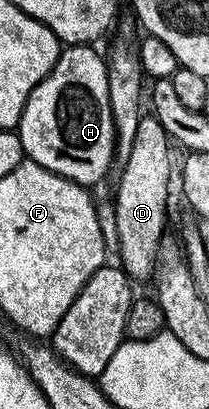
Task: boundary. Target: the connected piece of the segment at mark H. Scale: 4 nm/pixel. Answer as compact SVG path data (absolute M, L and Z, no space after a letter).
M67 45L53 69L29 93L17 128L28 160L74 183L92 185L111 170L115 129L110 111L107 64L91 45Z

